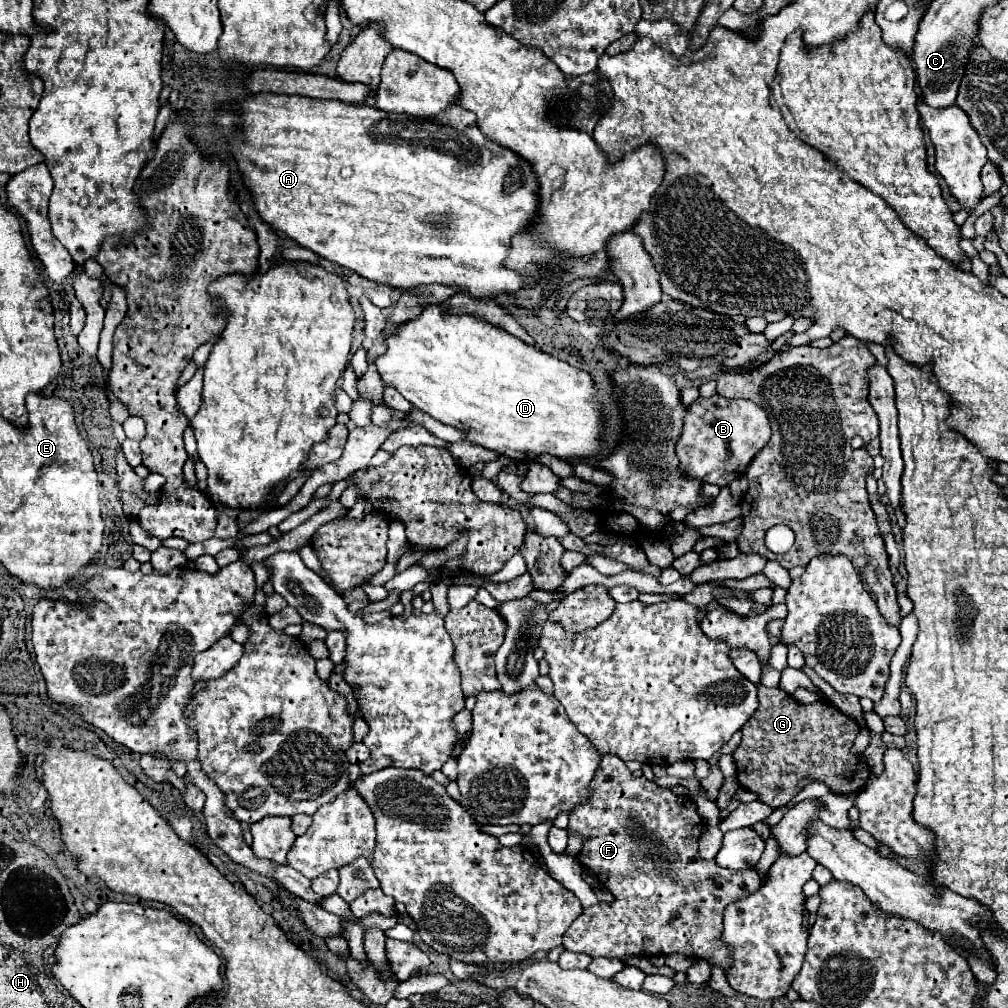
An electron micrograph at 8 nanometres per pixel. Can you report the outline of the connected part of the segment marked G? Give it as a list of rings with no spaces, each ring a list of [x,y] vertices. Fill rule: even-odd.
[[[759,686],[759,708],[741,728],[743,740],[733,752],[739,784],[757,794],[759,802],[779,808],[789,804],[803,790],[801,780],[811,778],[825,784],[833,794],[853,794],[865,788],[871,770],[863,756],[851,754],[861,726],[839,712],[831,702],[799,704],[781,688]],[[829,728],[829,738],[821,730]]]

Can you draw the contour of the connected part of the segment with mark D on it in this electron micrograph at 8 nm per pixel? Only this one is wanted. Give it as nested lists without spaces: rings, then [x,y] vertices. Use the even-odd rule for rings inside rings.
[[[425,304],[417,318],[399,324],[397,330],[387,336],[385,346],[385,354],[375,358],[383,384],[395,386],[403,398],[435,420],[463,430],[467,442],[517,458],[525,454],[553,454],[559,458],[587,458],[597,454],[603,428],[591,376],[523,344],[487,320],[473,314],[447,314],[443,304]]]

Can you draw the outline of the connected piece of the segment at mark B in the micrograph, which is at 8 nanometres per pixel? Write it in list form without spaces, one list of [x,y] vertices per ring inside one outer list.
[[[715,394],[711,398],[697,398],[689,406],[683,434],[677,444],[677,456],[685,476],[727,486],[747,470],[755,454],[769,442],[769,438],[771,426],[763,408],[751,400],[727,400]]]

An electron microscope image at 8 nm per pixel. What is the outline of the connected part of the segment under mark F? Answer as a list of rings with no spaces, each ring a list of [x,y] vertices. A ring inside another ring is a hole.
[[[603,756],[601,758],[601,768],[595,776],[595,780],[591,782],[591,798],[577,806],[571,814],[569,814],[569,828],[575,830],[575,832],[581,832],[583,836],[583,850],[581,854],[577,856],[577,860],[591,868],[595,874],[597,874],[597,880],[601,886],[607,886],[607,890],[613,892],[615,900],[613,902],[597,902],[589,908],[583,910],[583,914],[571,924],[571,928],[565,932],[563,936],[563,946],[565,950],[571,950],[571,952],[585,952],[593,958],[597,956],[605,956],[605,958],[619,958],[623,960],[623,956],[635,956],[635,954],[641,954],[641,956],[655,956],[655,954],[685,954],[689,958],[705,958],[705,960],[711,960],[711,962],[717,962],[723,970],[729,968],[731,964],[731,952],[727,952],[725,944],[721,942],[721,932],[723,932],[723,910],[727,904],[735,902],[735,900],[741,900],[745,896],[749,896],[751,892],[755,892],[761,884],[761,878],[757,876],[755,870],[743,870],[743,872],[731,872],[727,868],[721,868],[715,864],[715,860],[703,860],[697,852],[697,838],[701,836],[703,832],[703,822],[701,822],[701,816],[697,814],[697,804],[693,800],[689,800],[687,796],[677,796],[673,794],[671,790],[665,790],[665,788],[659,788],[655,786],[653,782],[645,780],[645,778],[633,778],[633,774],[629,772],[629,768],[625,766],[623,760],[619,760],[617,756]]]

